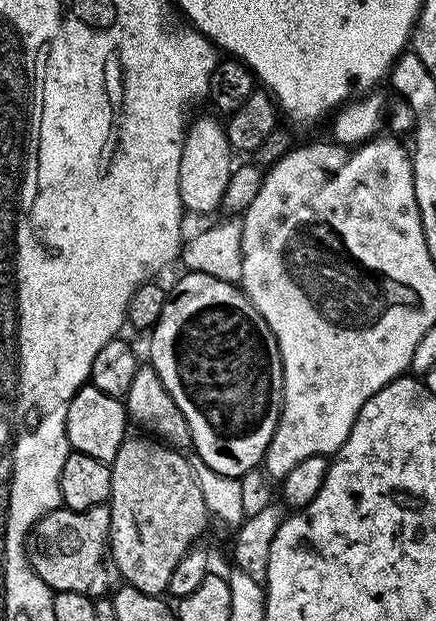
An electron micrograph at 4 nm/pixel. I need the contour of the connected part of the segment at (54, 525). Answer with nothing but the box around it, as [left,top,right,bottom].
[26,503,118,597]

